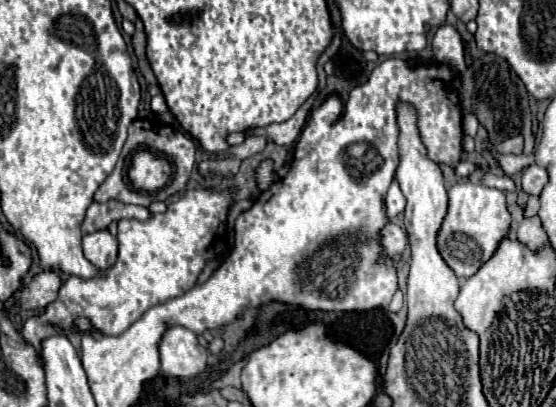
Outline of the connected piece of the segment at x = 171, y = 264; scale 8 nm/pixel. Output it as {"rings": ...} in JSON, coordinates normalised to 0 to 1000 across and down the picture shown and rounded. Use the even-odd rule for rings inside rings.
{"rings":[[[374,462],[338,467],[320,496],[306,501],[299,526],[277,526],[266,545],[216,541],[212,545],[212,639],[201,658],[165,688],[122,683],[104,717],[104,732],[68,776],[58,776],[36,806],[43,835],[65,855],[76,889],[76,835],[97,821],[126,826],[137,806],[137,781],[155,776],[165,806],[187,826],[216,826],[230,811],[270,752],[284,737],[327,727],[349,698],[371,644],[371,609],[385,590],[388,560],[406,541],[414,482]]]}

